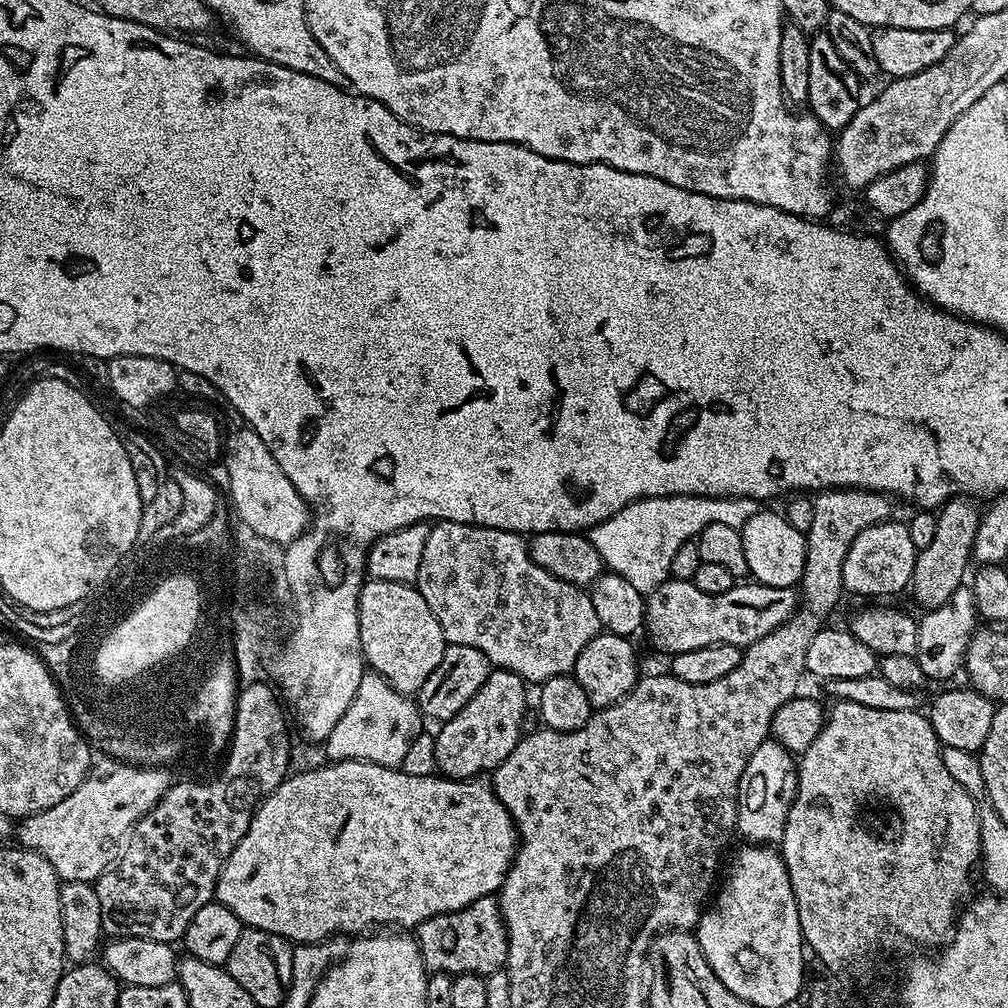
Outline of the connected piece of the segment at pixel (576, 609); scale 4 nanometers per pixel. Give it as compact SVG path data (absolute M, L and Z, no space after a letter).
M453 520L433 523L428 530L426 547L422 550L422 566L418 566L414 586L422 594L422 598L426 598L426 606L430 606L430 610L434 610L434 618L438 618L438 626L442 626L442 634L448 644L474 646L478 650L482 650L482 654L486 654L489 665L518 674L525 682L532 683L533 680L533 685L536 686L555 676L569 675L575 669L578 654L582 654L584 647L602 631L591 595L585 589L562 582L558 578L554 578L554 574L542 570L542 566L538 566L530 558L528 540L521 533L508 532L504 528L481 528L474 524L459 524Z

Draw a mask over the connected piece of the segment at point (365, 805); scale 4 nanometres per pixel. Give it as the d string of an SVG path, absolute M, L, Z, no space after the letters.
M337 760L324 762L321 768L308 768L305 772L293 771L285 776L284 781L269 796L260 801L256 811L252 813L252 821L246 834L222 866L216 883L215 903L230 909L240 920L241 925L278 934L293 945L298 945L319 944L320 941L335 937L337 934L348 934L344 932L360 934L365 930L375 929L372 928L375 924L395 926L400 930L412 930L416 925L426 922L426 918L457 912L470 906L470 902L478 898L499 893L506 874L512 866L512 859L516 857L518 837L516 826L512 823L512 816L492 791L491 783L484 778L449 780L443 774L415 776L412 772L404 771L400 768L387 768L361 760Z

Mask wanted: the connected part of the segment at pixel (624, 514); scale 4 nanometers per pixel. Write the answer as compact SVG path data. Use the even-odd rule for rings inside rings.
M655 496L627 504L625 508L618 510L618 514L593 526L587 537L594 550L598 550L598 554L604 559L607 571L617 572L622 578L626 578L626 582L630 582L630 586L634 586L634 590L647 594L669 579L670 561L674 559L678 546L688 540L695 540L703 528L714 522L722 522L722 526L731 528L744 528L746 522L754 518L754 514L761 511L761 508L761 501L745 496Z

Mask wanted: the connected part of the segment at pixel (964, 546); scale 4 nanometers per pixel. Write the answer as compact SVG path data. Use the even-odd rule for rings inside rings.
M956 496L943 505L937 515L934 540L930 546L916 553L910 593L921 604L921 609L937 608L950 602L954 593L961 591L963 584L960 583L963 582L964 575L965 580L969 575L968 564L972 560L972 547L982 515L981 509L976 509L972 504L975 504L973 497Z

